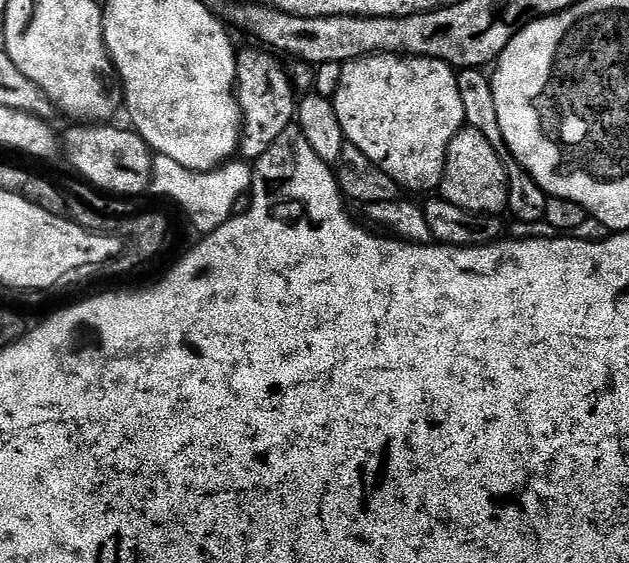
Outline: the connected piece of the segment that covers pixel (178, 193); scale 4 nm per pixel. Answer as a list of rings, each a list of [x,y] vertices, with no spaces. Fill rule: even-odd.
[[[154,157],[152,193],[157,193],[161,198],[170,198],[175,205],[182,206],[185,210],[194,210],[197,213],[193,218],[194,228],[202,230],[200,233],[208,236],[234,215],[241,193],[248,193],[252,189],[253,170],[245,167],[244,161],[237,161],[233,160],[215,170],[202,172],[183,168],[183,164],[170,158]]]

